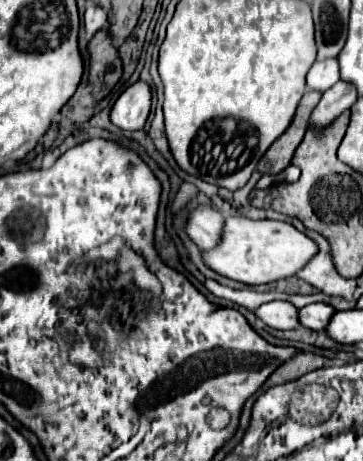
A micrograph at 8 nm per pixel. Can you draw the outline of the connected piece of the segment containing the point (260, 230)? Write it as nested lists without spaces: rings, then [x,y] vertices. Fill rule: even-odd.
[[[228,217],[218,247],[212,251],[204,251],[202,255],[206,265],[218,271],[220,275],[246,285],[260,285],[296,275],[316,253],[318,245],[314,243],[314,239],[298,231],[292,223],[272,219],[254,221],[248,217]]]

